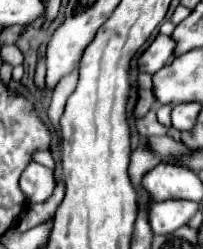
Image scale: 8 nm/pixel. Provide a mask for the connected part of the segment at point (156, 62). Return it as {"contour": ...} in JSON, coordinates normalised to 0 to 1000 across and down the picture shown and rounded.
{"contour":[[[778,137],[768,161],[719,193],[719,209],[680,233],[680,273],[690,289],[768,297],[798,265],[828,257],[828,241],[857,225],[867,201],[867,161],[837,161],[837,145]]]}

